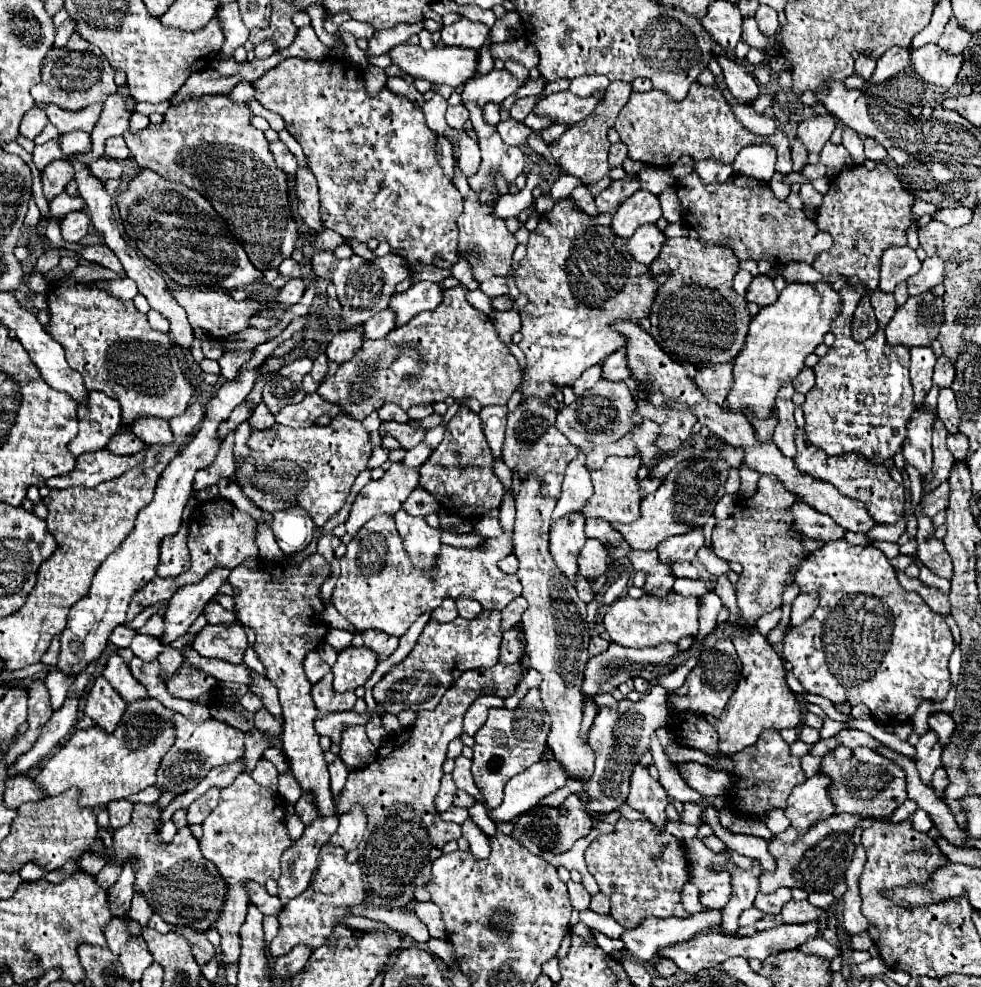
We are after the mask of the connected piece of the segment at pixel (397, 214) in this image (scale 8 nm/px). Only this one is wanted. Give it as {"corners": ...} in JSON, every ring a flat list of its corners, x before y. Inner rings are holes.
{"corners":[[286,58,252,84,256,88,256,100,284,118,286,130,308,156,308,168,318,180,320,214,326,228,360,242,368,242,370,238,388,240,392,252,406,258,408,266,416,262,432,264,436,256,452,264,460,260,456,218,464,212,464,198,442,174,434,158,436,134,426,126,420,106,388,88,376,98,368,96,362,84,362,72,352,64,342,64,332,58,324,62]]}

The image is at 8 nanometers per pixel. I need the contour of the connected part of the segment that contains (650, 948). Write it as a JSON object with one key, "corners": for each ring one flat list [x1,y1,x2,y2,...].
{"corners":[[706,908,688,918,660,920,660,918,650,916,638,928,626,930,620,938,624,940,632,956,648,962,664,946,672,946,676,942,694,938,696,934,704,934,708,930,718,928,720,918,722,918,722,910,716,910,716,908]]}

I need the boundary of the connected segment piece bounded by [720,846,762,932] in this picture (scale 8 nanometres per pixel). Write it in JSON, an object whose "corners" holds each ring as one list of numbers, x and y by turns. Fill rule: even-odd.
{"corners":[[726,846,724,856,728,858,728,870,732,874,732,896,730,902,724,906,724,920,722,930,724,932,736,932,738,930,738,916,742,910,750,908,754,904,754,898,758,894,758,876,760,876,760,862,752,860,750,870,742,870,732,860,732,850]]}

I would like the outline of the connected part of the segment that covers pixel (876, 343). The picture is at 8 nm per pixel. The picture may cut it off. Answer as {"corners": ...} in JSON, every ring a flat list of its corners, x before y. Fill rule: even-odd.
{"corners":[[844,286,840,290,840,314,836,314,830,326,836,340,828,354,814,366,816,386,806,394,806,402,802,406,806,418,804,430,806,438,828,456,856,452,872,464,884,464,884,460,894,458,894,454,900,452,908,434,908,422,916,412,908,374,910,354,904,346,890,348,886,344,884,328,896,310,896,302,892,294,884,294,882,290,874,290,870,294,878,332,864,342,856,342,852,338,852,314,864,294,866,290,862,286]]}

